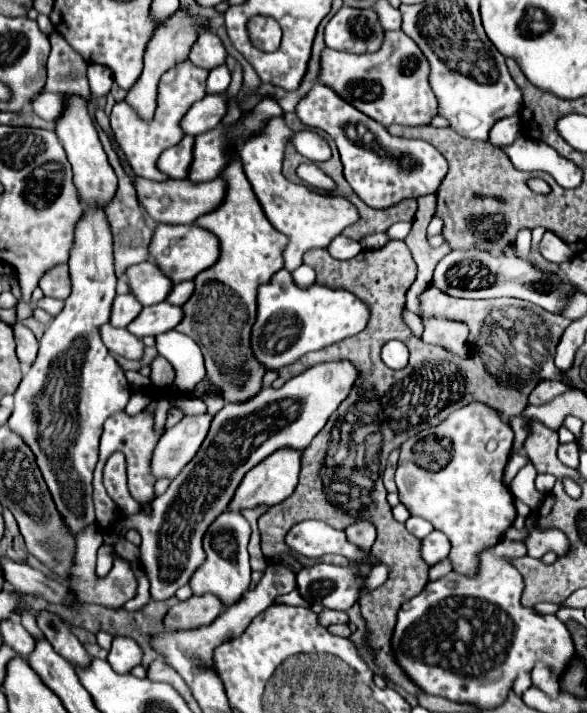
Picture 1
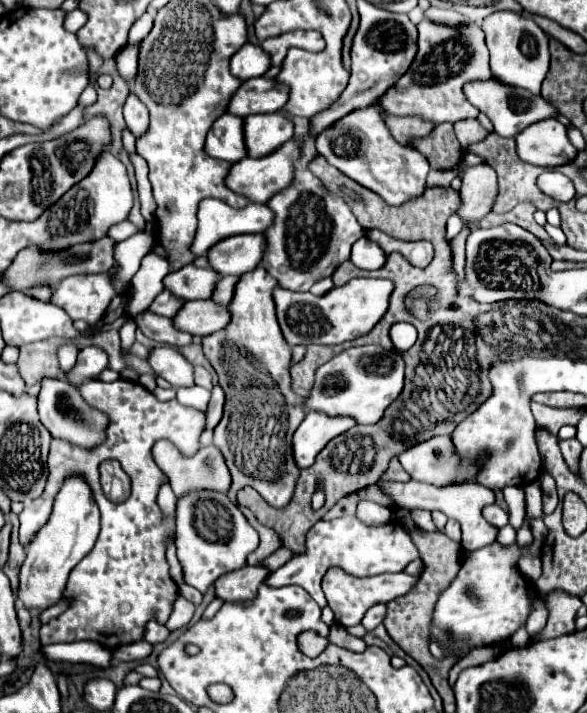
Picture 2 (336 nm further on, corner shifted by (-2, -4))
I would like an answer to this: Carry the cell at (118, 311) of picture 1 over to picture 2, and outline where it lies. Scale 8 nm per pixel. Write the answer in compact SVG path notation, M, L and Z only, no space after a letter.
M141 312L135 316L137 328L151 340L159 342L159 344L167 344L167 346L187 346L191 344L191 334L187 332L179 332L173 328L173 322L169 318L163 318L155 312Z

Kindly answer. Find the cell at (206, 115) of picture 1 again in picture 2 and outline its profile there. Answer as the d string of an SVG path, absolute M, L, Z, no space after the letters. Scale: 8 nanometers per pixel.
M251 78L245 80L239 90L231 96L227 104L227 112L235 116L249 116L249 114L265 114L277 112L285 106L289 96L287 86L277 84L271 78Z

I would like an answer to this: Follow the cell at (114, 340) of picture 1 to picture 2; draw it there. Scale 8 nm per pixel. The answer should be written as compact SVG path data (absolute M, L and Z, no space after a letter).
M171 346L153 348L149 358L149 366L161 378L165 378L173 388L193 386L193 366Z

